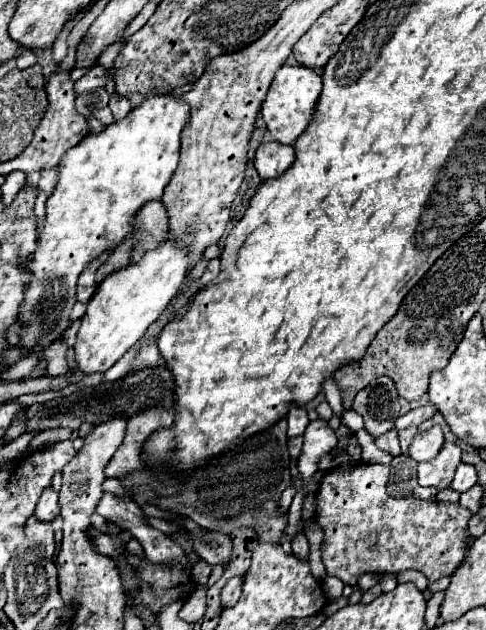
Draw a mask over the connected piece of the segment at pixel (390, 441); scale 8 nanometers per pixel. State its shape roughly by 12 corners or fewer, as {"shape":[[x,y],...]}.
{"shape":[[391,429],[373,437],[375,445],[391,455],[399,455],[399,439]]}

